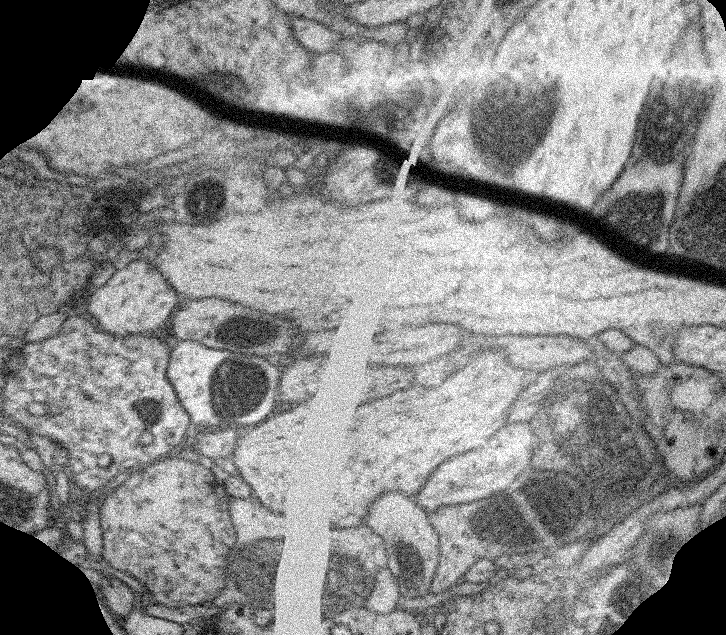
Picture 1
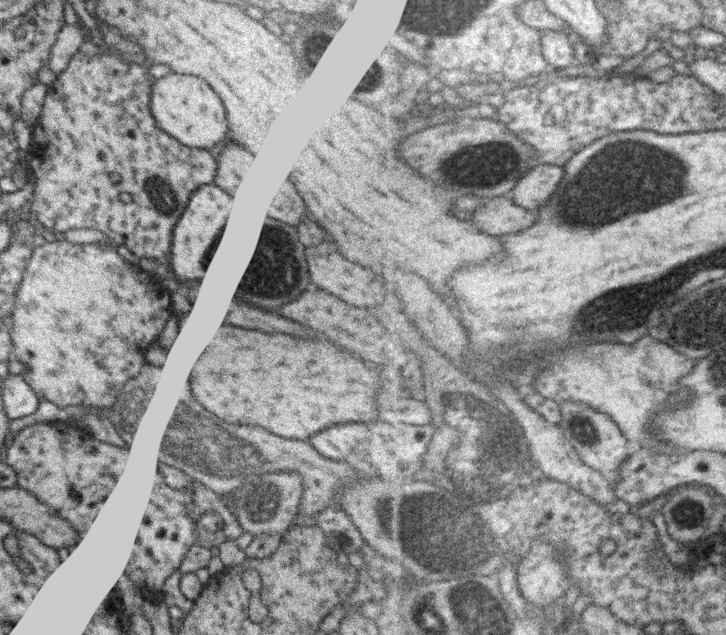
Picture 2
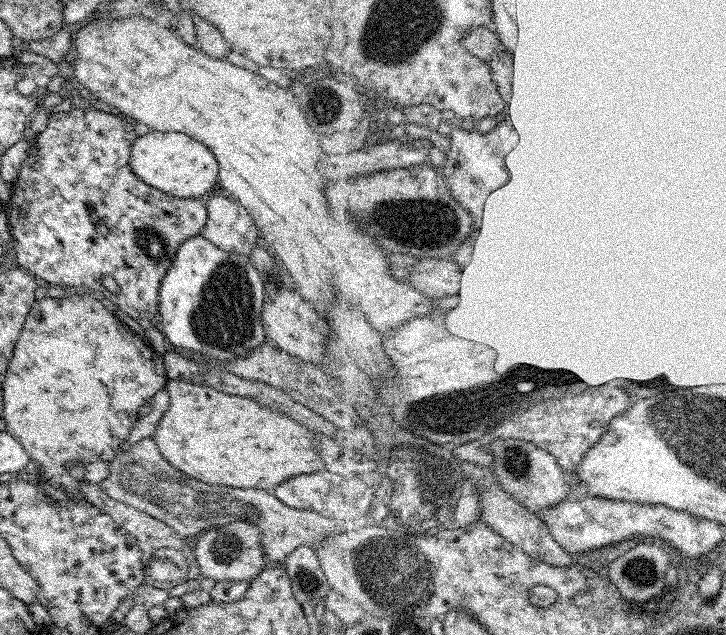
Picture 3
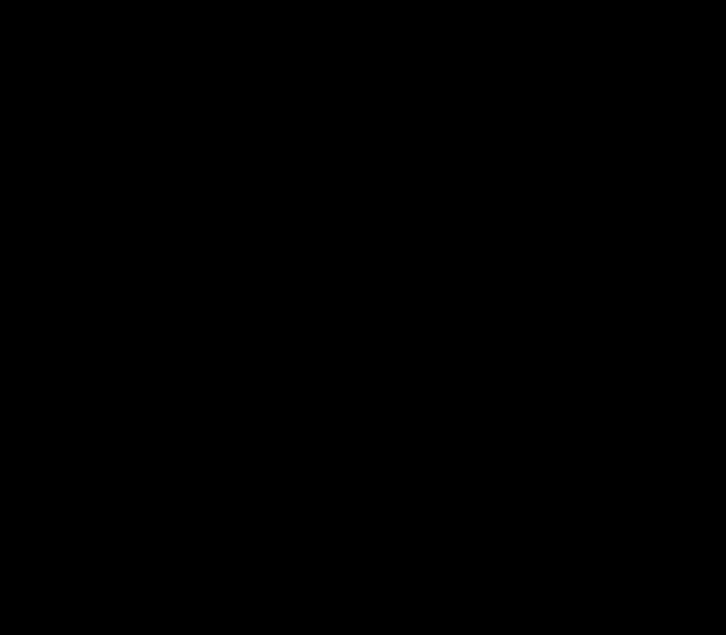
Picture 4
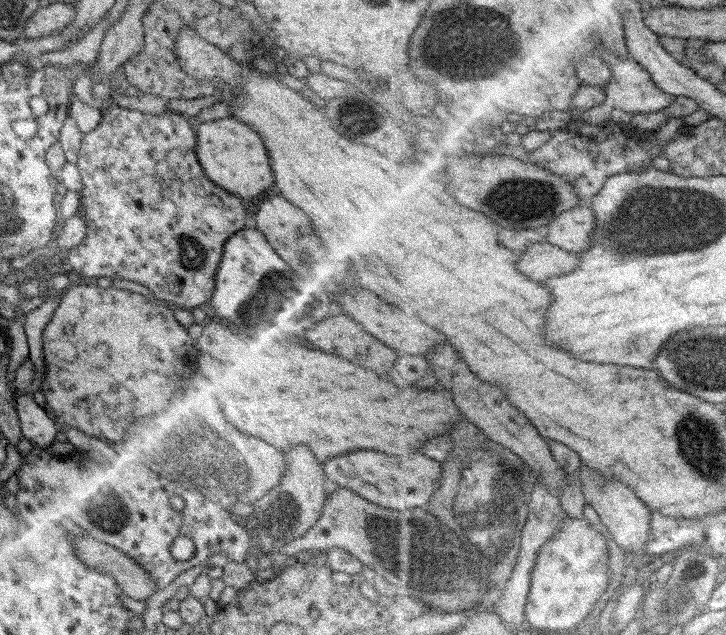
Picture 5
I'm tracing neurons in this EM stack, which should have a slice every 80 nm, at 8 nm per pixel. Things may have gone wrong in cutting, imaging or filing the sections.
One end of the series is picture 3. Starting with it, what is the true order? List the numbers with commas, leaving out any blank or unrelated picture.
3, 2, 5, 1

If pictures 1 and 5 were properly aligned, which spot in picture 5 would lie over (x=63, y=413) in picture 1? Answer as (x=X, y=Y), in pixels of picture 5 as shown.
(x=123, y=193)

